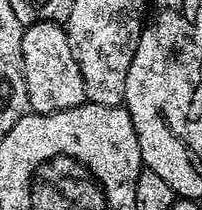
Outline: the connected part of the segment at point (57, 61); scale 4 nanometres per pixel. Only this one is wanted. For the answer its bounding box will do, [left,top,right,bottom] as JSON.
[21,21,87,113]

